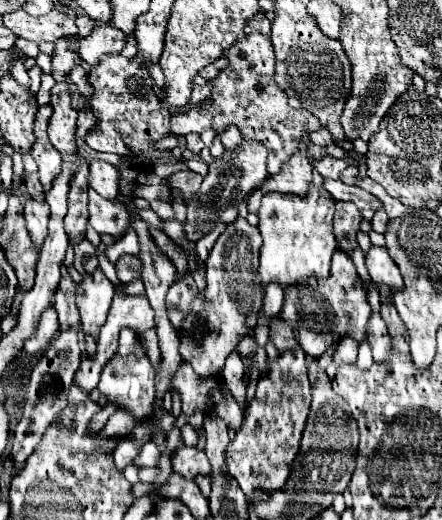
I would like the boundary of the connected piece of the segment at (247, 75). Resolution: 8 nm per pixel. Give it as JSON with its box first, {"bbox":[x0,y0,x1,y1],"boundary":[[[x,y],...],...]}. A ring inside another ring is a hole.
{"bbox":[171,34,321,176],"boundary":[[[249,34],[237,44],[233,44],[233,48],[225,50],[223,56],[229,60],[229,64],[213,80],[213,92],[211,92],[213,106],[201,104],[201,108],[193,108],[185,116],[173,114],[171,130],[173,134],[203,132],[205,128],[223,132],[229,124],[237,124],[245,138],[255,138],[265,142],[265,146],[269,148],[267,172],[273,176],[279,172],[281,164],[299,150],[299,140],[303,138],[303,134],[311,134],[313,130],[319,130],[321,124],[311,112],[303,108],[301,110],[291,108],[287,104],[287,96],[273,82],[275,54],[267,36]]]}

